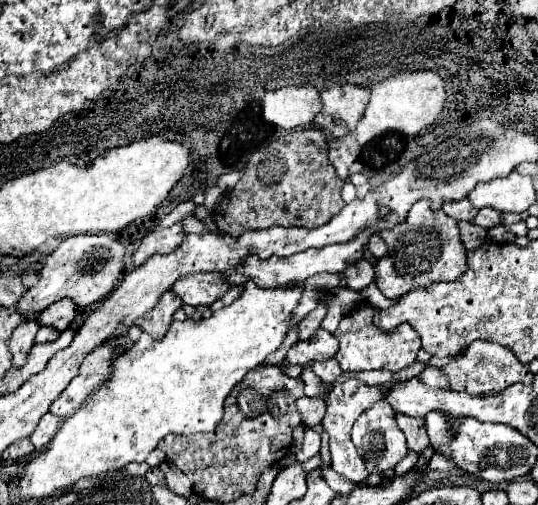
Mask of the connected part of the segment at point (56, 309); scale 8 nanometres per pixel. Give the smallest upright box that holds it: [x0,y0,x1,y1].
[39,299,77,331]

